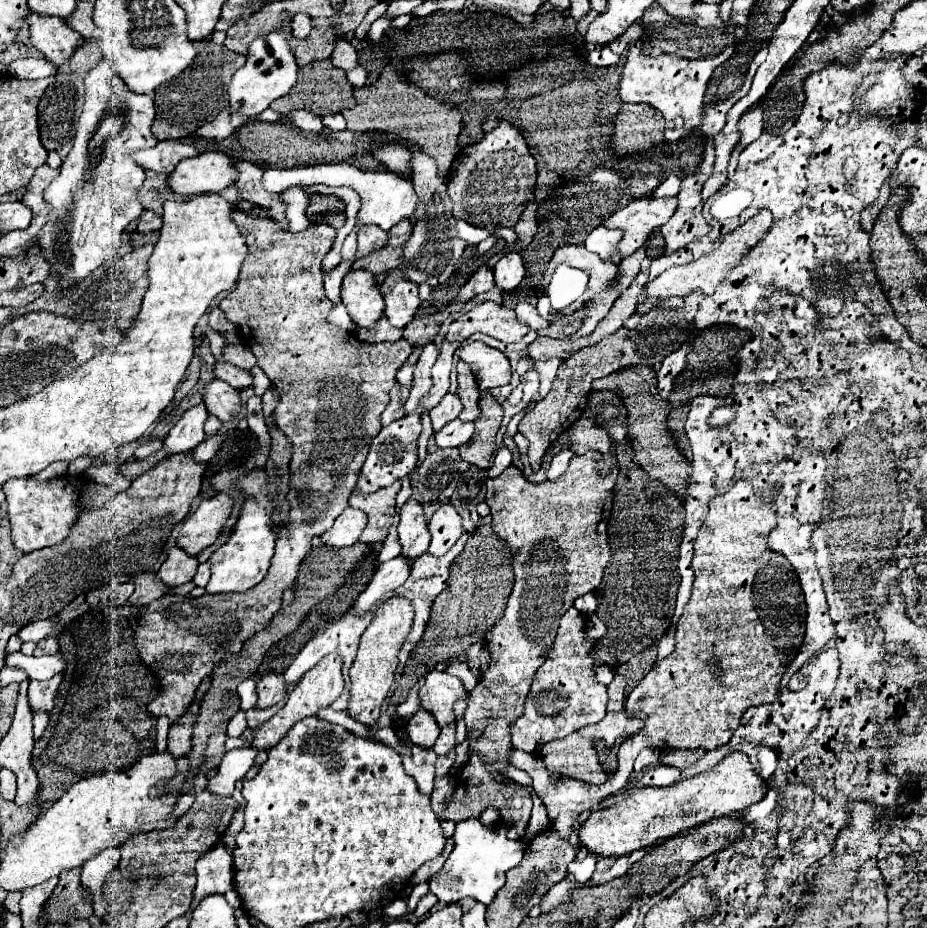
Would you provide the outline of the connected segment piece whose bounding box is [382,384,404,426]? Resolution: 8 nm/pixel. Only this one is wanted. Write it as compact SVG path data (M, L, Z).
M396 384L396 386L392 388L392 392L390 392L390 404L388 404L388 408L382 412L382 426L388 426L390 422L394 422L394 420L398 420L398 418L404 416L404 410L402 410L404 404L400 402L398 392L400 392L400 384Z

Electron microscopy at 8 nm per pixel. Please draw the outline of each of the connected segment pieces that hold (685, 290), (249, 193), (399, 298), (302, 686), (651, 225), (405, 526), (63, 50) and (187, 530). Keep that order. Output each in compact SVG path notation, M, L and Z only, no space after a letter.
M760 210L760 212L758 212L754 218L750 218L746 224L742 224L742 226L738 226L736 230L724 234L724 236L720 238L720 244L718 244L716 252L704 254L704 256L700 256L698 260L694 260L694 262L690 262L690 264L686 264L686 266L676 266L676 268L670 268L670 270L666 270L664 274L660 274L654 282L648 284L648 302L646 302L644 306L640 306L638 312L644 314L644 312L648 312L652 306L656 306L658 300L664 300L664 298L670 298L670 296L686 296L686 294L690 294L690 292L696 290L696 288L700 288L700 292L704 292L704 294L712 294L714 288L722 282L722 278L740 262L740 258L742 258L754 244L758 244L758 240L764 236L764 232L770 228L770 224L772 224L772 214L770 214L768 210Z
M238 160L234 162L236 170L238 170L238 180L234 182L240 198L254 202L258 206L270 208L270 216L272 220L280 222L280 226L284 226L284 230L288 230L288 222L284 218L284 204L280 204L278 194L268 194L262 188L262 168L256 166L254 162L246 162L246 160Z
M388 274L388 278L380 284L380 294L386 302L384 314L396 328L404 328L422 304L418 298L418 286L406 278L400 278L400 274Z
M328 654L324 656L312 670L308 670L300 682L296 684L296 688L288 694L288 700L284 704L284 708L280 708L270 720L266 720L258 730L256 736L252 740L252 748L256 750L268 750L272 746L276 746L276 742L288 732L288 728L294 726L294 722L306 718L306 716L316 716L318 710L328 708L344 690L344 678L342 678L342 658L338 654Z
M638 198L630 202L626 208L612 214L608 220L604 220L602 226L622 230L622 238L616 244L616 252L624 258L636 252L646 242L646 238L662 226L662 222L668 222L674 210L676 198L664 200Z
M408 498L408 502L400 508L400 524L398 524L398 540L402 546L400 556L408 562L414 562L428 550L430 534L426 526L426 516L422 512L422 506Z
M30 10L26 16L26 24L32 46L40 50L54 66L64 64L72 56L80 34L66 26L64 20Z
M226 494L202 500L180 524L180 536L176 540L176 546L182 548L186 554L196 556L202 548L216 542L226 518L230 516L230 510L232 500Z

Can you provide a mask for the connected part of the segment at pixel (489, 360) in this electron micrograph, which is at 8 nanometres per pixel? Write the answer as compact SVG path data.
M470 342L462 346L460 358L472 368L478 388L484 392L496 386L506 386L510 382L508 358L500 350L490 348L484 342Z

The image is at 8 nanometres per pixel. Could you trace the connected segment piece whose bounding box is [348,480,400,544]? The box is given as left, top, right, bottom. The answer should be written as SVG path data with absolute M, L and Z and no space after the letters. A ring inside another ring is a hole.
M396 480L392 486L370 492L370 494L362 494L362 492L354 492L350 496L350 506L358 508L362 512L366 512L368 516L368 524L360 536L360 542L364 544L374 544L374 542L382 542L388 534L388 528L392 524L394 518L394 498L400 490L400 482Z

